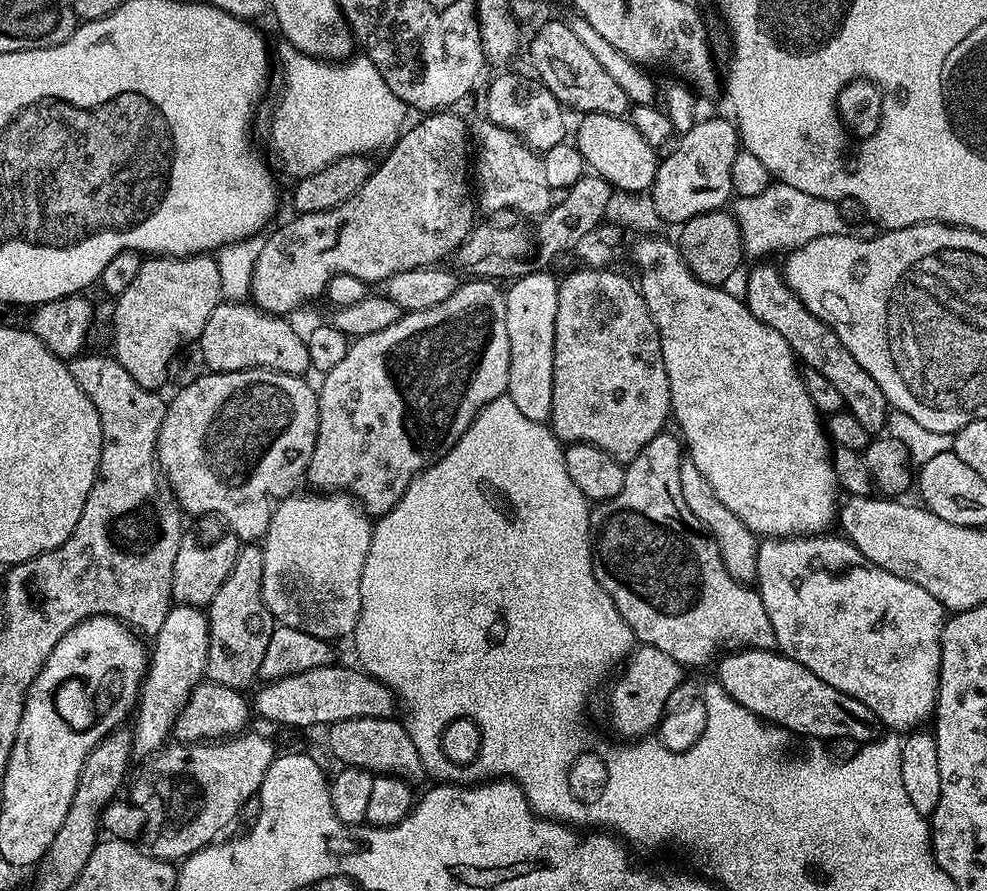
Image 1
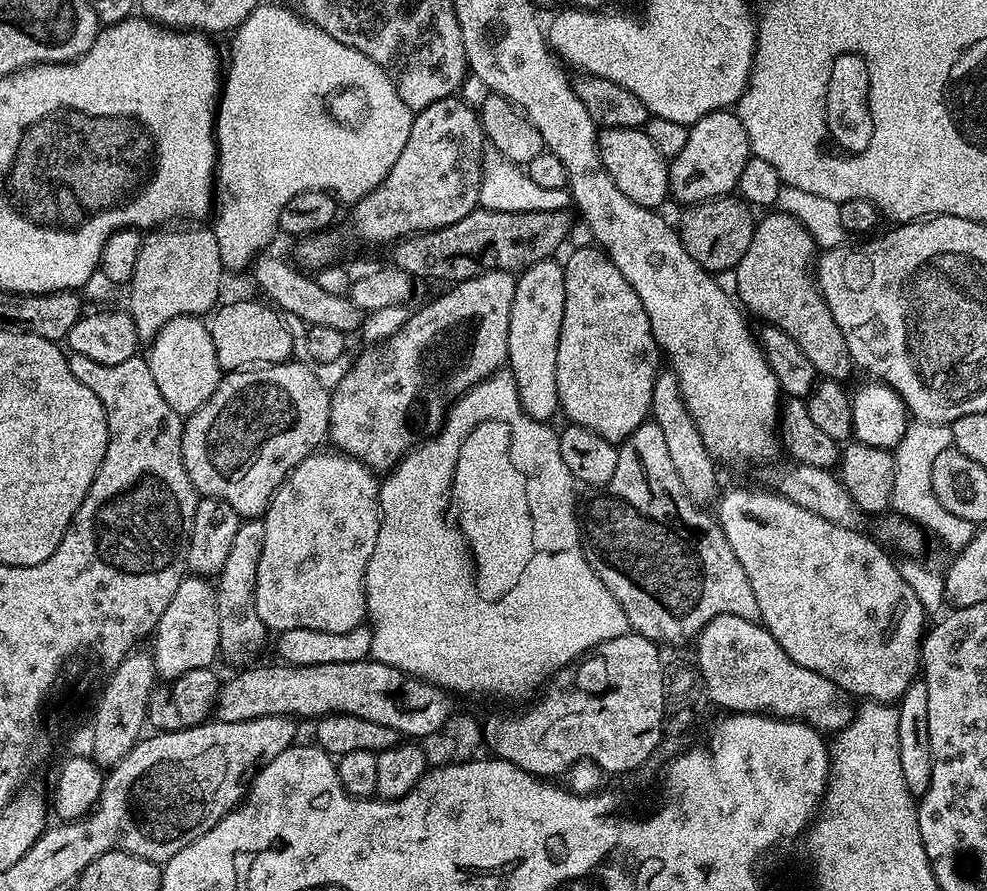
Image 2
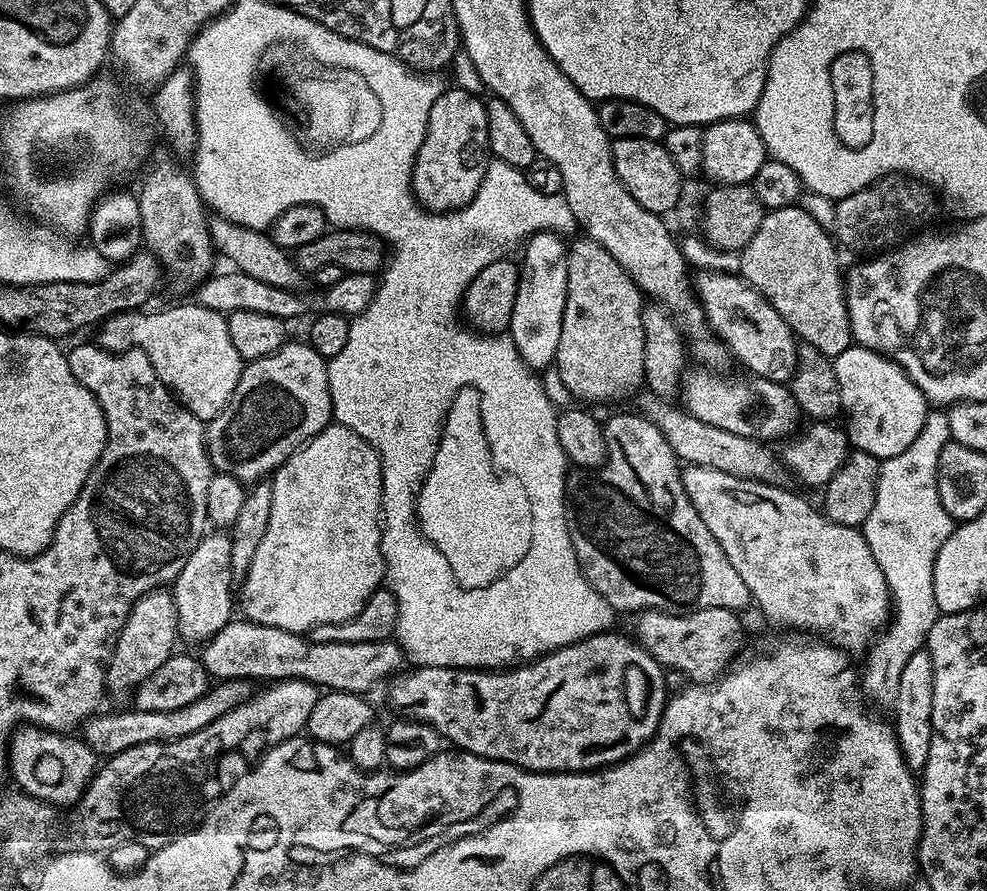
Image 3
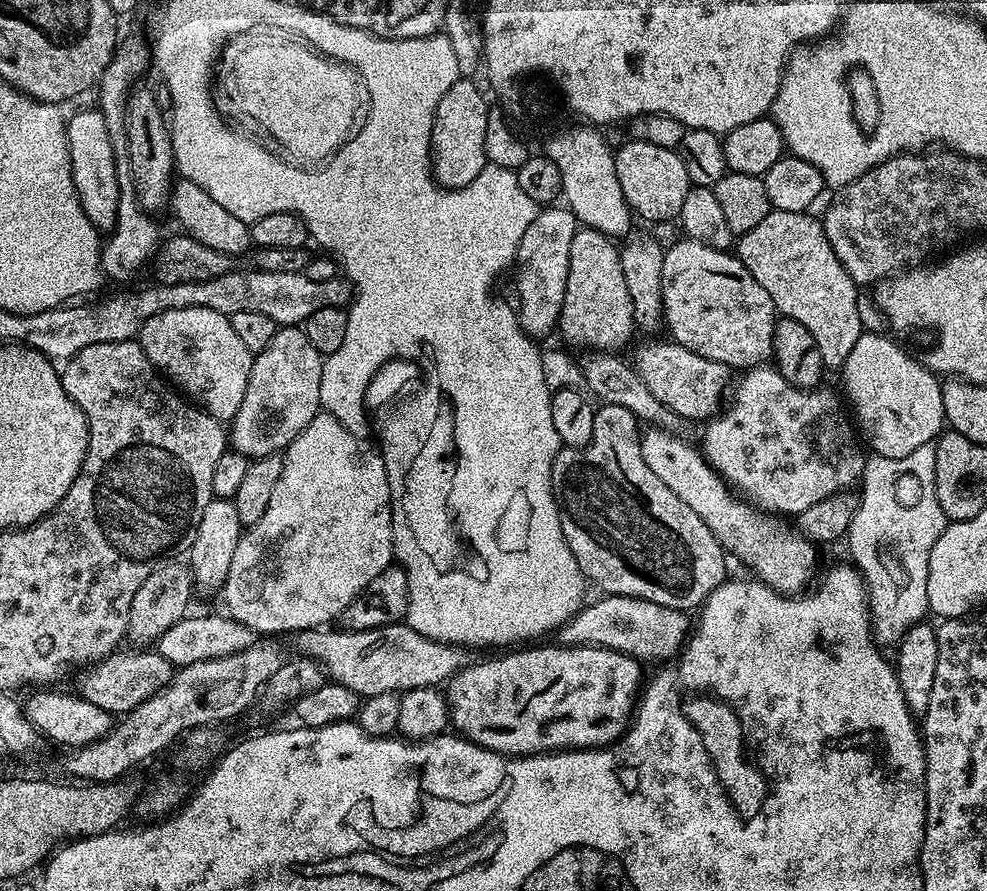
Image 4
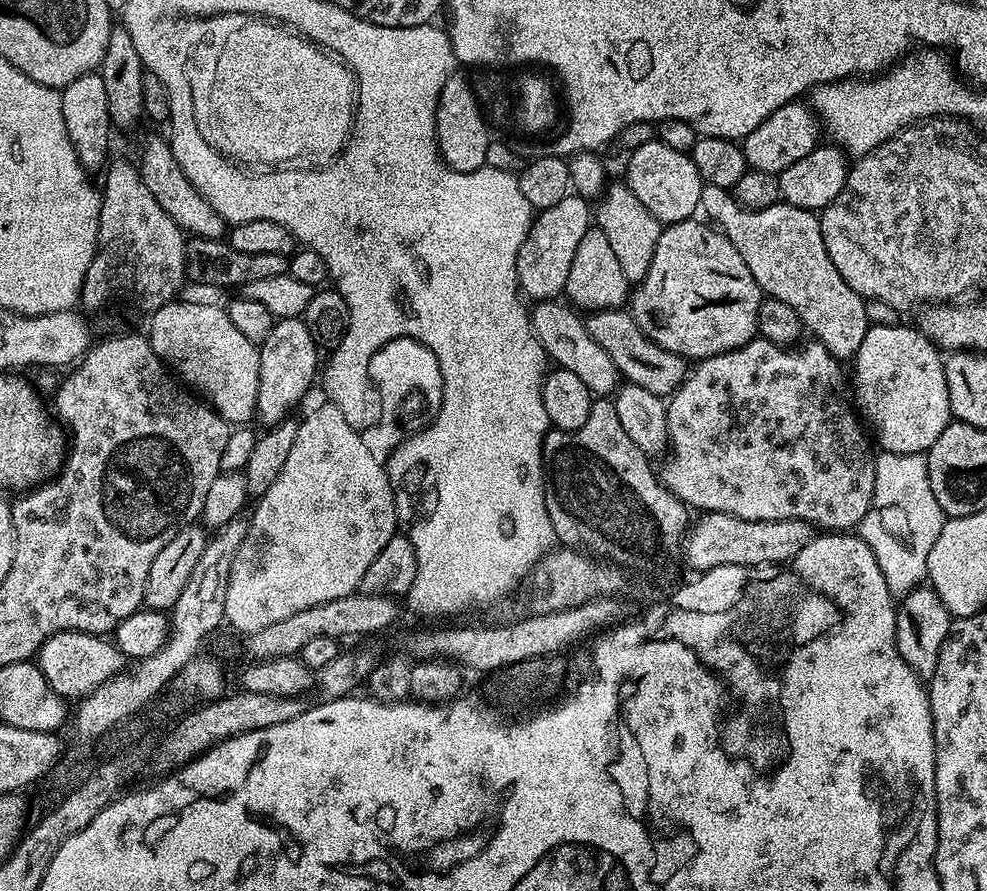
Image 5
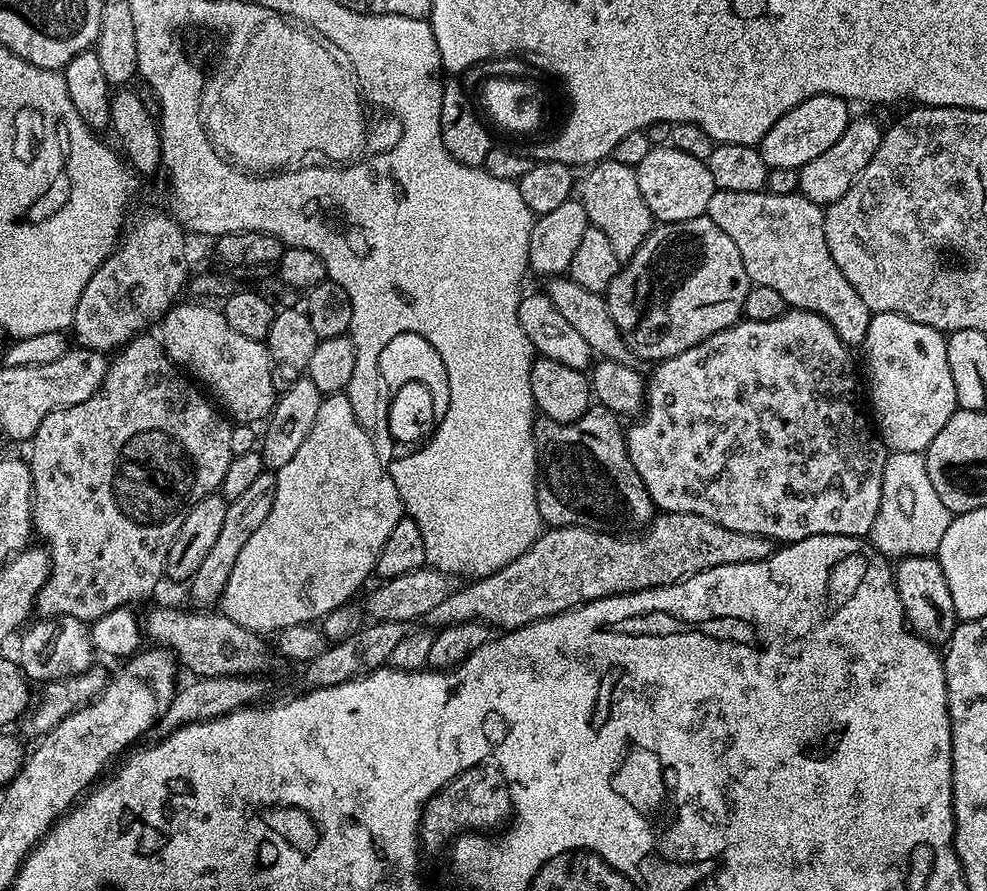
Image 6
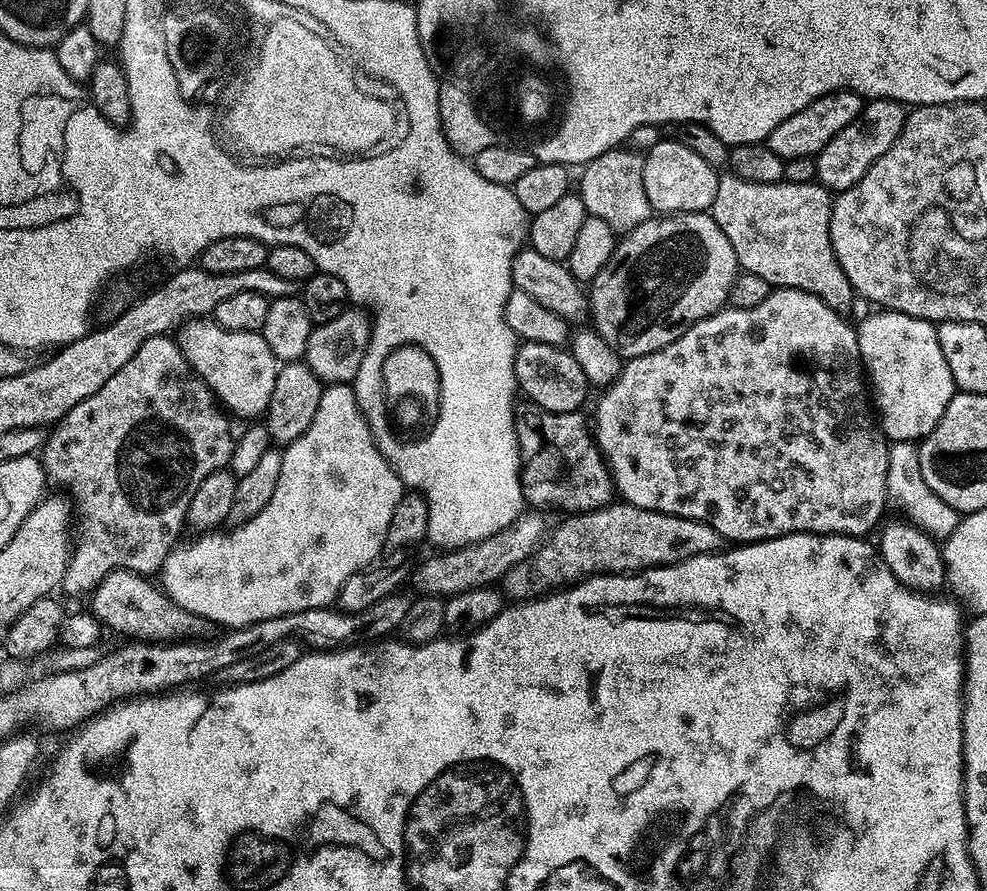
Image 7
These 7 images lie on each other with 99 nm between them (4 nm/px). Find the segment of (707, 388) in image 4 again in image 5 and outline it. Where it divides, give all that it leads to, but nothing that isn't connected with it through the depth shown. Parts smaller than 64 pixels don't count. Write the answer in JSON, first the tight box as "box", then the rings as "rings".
{"box":[586,308,690,397],"rings":[[[611,308],[601,312],[587,313],[586,323],[590,330],[590,338],[610,354],[610,362],[619,370],[621,377],[629,384],[642,386],[642,390],[650,390],[655,396],[671,397],[680,383],[688,375],[690,368],[683,356],[670,350],[662,350],[634,322],[631,311]]]}

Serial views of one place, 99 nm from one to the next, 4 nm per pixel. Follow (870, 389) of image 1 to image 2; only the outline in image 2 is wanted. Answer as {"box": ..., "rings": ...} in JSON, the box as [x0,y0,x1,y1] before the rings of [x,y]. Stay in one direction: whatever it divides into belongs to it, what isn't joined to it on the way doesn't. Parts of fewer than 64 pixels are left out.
{"box":[734,210,854,382],"rings":[[[774,210],[763,216],[746,254],[742,254],[742,262],[734,269],[735,295],[760,322],[773,324],[782,334],[790,334],[823,379],[844,382],[854,372],[854,365],[846,338],[842,338],[842,330],[838,330],[838,322],[834,322],[834,314],[830,314],[830,306],[826,306],[824,295],[816,285],[817,244],[806,226],[790,213]]]}

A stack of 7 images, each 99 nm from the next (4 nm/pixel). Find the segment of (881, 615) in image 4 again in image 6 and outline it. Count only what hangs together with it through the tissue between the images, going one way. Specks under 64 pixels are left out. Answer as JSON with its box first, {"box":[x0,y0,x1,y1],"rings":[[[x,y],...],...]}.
{"box":[870,452,953,558],"rings":[[[893,452],[889,455],[882,474],[882,502],[878,506],[878,514],[870,533],[870,543],[877,552],[888,558],[933,555],[938,550],[942,534],[946,534],[946,526],[950,526],[953,515],[950,509],[942,506],[942,498],[938,498],[938,490],[934,490],[934,482],[930,482],[930,474],[926,474],[926,462],[921,453]]]}

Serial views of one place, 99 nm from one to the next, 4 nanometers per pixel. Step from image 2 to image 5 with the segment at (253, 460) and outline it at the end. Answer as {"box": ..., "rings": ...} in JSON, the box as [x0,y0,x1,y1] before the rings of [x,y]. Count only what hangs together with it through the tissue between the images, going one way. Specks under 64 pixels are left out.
{"box":[256,318,318,426],"rings":[[[293,318],[291,320],[277,319],[276,325],[270,330],[270,338],[259,345],[260,369],[258,370],[258,402],[256,403],[256,416],[264,423],[264,426],[279,424],[280,421],[289,419],[292,407],[307,394],[312,388],[312,379],[317,379],[316,355],[318,349],[314,338],[310,338],[310,330],[306,330],[303,319]]]}

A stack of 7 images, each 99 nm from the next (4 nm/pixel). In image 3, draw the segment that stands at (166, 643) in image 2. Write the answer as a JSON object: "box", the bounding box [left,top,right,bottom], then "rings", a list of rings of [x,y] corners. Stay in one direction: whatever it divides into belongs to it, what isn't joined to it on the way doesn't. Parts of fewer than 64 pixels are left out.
{"box":[170,530,234,640],"rings":[[[212,530],[200,537],[198,546],[186,558],[186,566],[176,575],[170,591],[176,607],[176,631],[179,639],[209,640],[234,616],[234,577],[230,566],[231,535]]]}

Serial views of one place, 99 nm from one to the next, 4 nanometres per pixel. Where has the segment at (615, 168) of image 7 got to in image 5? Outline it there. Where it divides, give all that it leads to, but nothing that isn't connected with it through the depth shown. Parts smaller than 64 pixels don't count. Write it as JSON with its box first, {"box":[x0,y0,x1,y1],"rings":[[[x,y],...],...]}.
{"box":[594,182,662,285],"rings":[[[626,182],[620,184],[609,183],[605,187],[598,203],[594,208],[594,224],[606,234],[610,247],[614,250],[619,264],[622,266],[622,274],[626,274],[629,285],[639,284],[642,278],[646,278],[646,270],[650,270],[650,261],[654,259],[654,246],[658,246],[658,238],[662,231],[662,225],[642,202],[630,190]]]}

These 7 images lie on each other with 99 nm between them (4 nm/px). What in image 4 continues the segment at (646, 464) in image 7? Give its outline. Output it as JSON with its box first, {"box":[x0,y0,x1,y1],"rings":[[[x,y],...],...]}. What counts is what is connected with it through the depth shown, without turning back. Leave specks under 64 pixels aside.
{"box":[702,366,866,518],"rings":[[[757,366],[757,367],[754,367],[754,368],[750,368],[750,369],[747,369],[747,371],[745,371],[745,372],[744,372],[744,373],[743,373],[743,375],[741,375],[741,376],[744,376],[744,377],[742,377],[742,378],[741,378],[741,380],[740,380],[740,381],[738,381],[738,382],[737,382],[737,384],[736,384],[736,381],[735,381],[735,384],[734,384],[734,387],[733,387],[733,388],[732,388],[732,389],[731,389],[731,392],[730,392],[730,399],[729,399],[729,400],[728,400],[728,401],[727,401],[727,404],[726,404],[726,407],[725,407],[725,408],[724,408],[724,409],[723,409],[723,411],[721,411],[721,412],[720,412],[720,413],[719,413],[719,414],[717,414],[717,415],[715,415],[715,416],[713,416],[713,417],[711,417],[711,419],[709,419],[709,420],[708,420],[708,421],[707,421],[707,423],[705,423],[705,424],[704,424],[704,425],[703,425],[703,427],[705,427],[705,428],[704,428],[704,444],[703,444],[703,443],[702,443],[702,455],[703,455],[703,457],[704,457],[704,459],[705,459],[705,460],[707,460],[707,461],[708,461],[708,463],[709,463],[709,464],[711,464],[711,466],[712,466],[712,468],[713,468],[713,469],[714,469],[714,471],[715,471],[715,472],[716,472],[716,473],[718,473],[718,475],[719,475],[719,476],[722,476],[722,477],[724,477],[724,479],[725,479],[725,481],[727,481],[727,483],[728,483],[728,484],[729,484],[729,485],[731,485],[731,487],[732,487],[732,488],[733,488],[733,489],[735,489],[735,491],[736,491],[736,492],[737,492],[737,493],[739,493],[739,495],[740,495],[740,496],[741,496],[741,497],[743,497],[743,499],[745,499],[745,500],[747,500],[747,501],[748,501],[748,503],[749,503],[749,504],[751,504],[751,505],[753,505],[753,506],[755,506],[755,507],[757,507],[757,508],[759,508],[759,509],[761,509],[761,510],[763,510],[763,511],[765,511],[765,512],[767,512],[767,513],[769,513],[769,514],[783,514],[783,515],[784,515],[784,516],[785,516],[785,517],[788,517],[788,516],[791,516],[791,518],[796,518],[796,517],[798,517],[798,516],[799,516],[799,514],[800,514],[800,512],[802,512],[802,511],[804,511],[804,510],[807,510],[807,509],[809,509],[809,508],[810,508],[810,506],[813,506],[813,505],[817,505],[817,504],[819,504],[819,503],[820,503],[820,502],[822,502],[822,501],[823,501],[823,500],[824,500],[824,499],[828,499],[828,498],[830,498],[830,497],[831,497],[831,496],[832,496],[832,495],[838,495],[838,494],[840,494],[840,493],[847,493],[847,492],[848,492],[848,491],[849,491],[849,490],[852,490],[852,489],[855,489],[855,488],[856,488],[856,487],[857,487],[857,485],[859,485],[859,484],[860,484],[860,483],[861,483],[861,480],[862,480],[862,477],[863,477],[863,474],[864,474],[864,462],[865,462],[865,459],[866,459],[866,452],[865,452],[865,449],[864,449],[864,448],[863,448],[863,447],[862,447],[862,444],[861,444],[861,441],[860,441],[860,440],[859,440],[859,439],[858,439],[858,432],[857,432],[857,429],[856,429],[856,428],[855,428],[855,427],[854,427],[854,424],[853,424],[853,421],[852,421],[852,420],[851,420],[851,419],[850,419],[850,416],[849,416],[849,413],[848,413],[848,412],[847,412],[847,411],[846,411],[846,408],[845,408],[845,405],[844,405],[844,404],[843,404],[843,403],[842,403],[842,400],[841,400],[841,397],[840,397],[840,396],[839,396],[839,395],[837,395],[837,396],[838,396],[838,397],[836,397],[836,396],[835,396],[835,394],[834,394],[834,393],[832,393],[832,392],[831,392],[831,390],[830,390],[830,389],[828,389],[828,388],[824,388],[824,387],[825,387],[825,386],[817,386],[817,387],[814,387],[814,388],[795,388],[795,387],[794,387],[794,386],[793,386],[793,385],[792,385],[792,384],[791,384],[791,383],[790,383],[790,382],[788,382],[788,381],[787,381],[787,380],[786,380],[786,378],[784,378],[784,377],[783,377],[783,376],[782,376],[782,374],[781,374],[781,373],[780,373],[780,372],[779,372],[779,371],[778,371],[778,369],[776,369],[776,367],[775,367],[775,366]]]}

